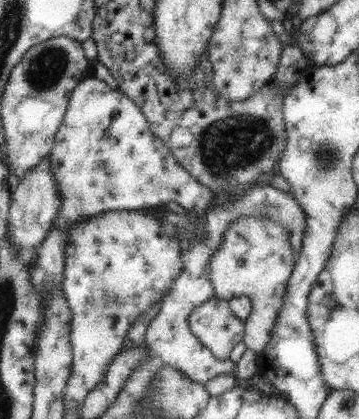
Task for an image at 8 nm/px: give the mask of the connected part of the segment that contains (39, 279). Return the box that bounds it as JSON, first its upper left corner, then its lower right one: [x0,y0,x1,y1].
[33,76,214,310]

